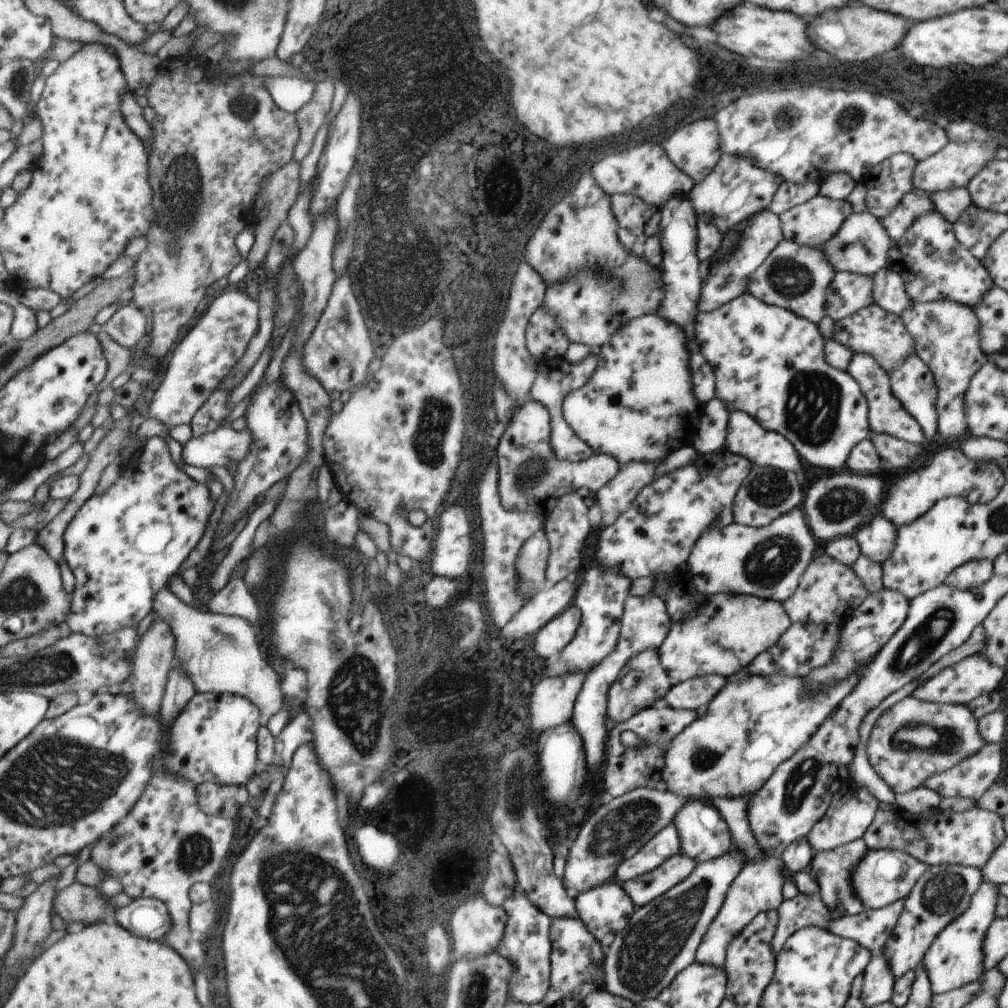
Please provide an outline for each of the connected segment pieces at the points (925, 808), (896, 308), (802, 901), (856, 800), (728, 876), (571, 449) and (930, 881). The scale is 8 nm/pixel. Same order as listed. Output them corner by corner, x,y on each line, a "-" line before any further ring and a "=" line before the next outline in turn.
917,788
917,790
911,790
907,794
899,794
895,796
895,804
903,810
907,810
909,814
915,814
915,816
923,816
925,820
931,818
935,812
939,812
939,806
943,802
943,796
929,790
929,788
=
883,268
881,272
873,274
873,280
875,280
875,288
873,288
875,304
885,312
901,316
907,308
913,306
913,298
905,290
903,278
897,272
=
797,894
791,900
783,900
777,908
779,922
775,926
775,934
771,940
771,950
775,956
781,954
785,942
803,928
827,928
831,924
831,912
823,904
821,896
801,896
=
847,778
841,788
833,794
833,800
829,804
829,810
825,812
825,816
813,826
813,830
805,836
813,848
813,852
829,852
835,848
841,848
845,844
851,844
853,840
861,840
867,832
867,828
875,822
877,810
879,810
881,802
877,798
873,798
873,794
859,782
853,782
851,778
=
741,852
697,864
691,876
681,880
681,884
651,904
635,908
625,930
621,930
605,950
605,984
601,990
639,1004
645,998
655,1000
663,988
669,988
675,976
695,962
699,944
723,908
727,890
741,868
=
593,354
589,358
585,358
583,362
579,362
579,364
567,364
567,366
557,368
557,370
555,368
545,368
545,364
541,364
539,372
537,372
535,380
533,380
533,386
529,390
531,392
531,400
543,404
547,408
547,412
549,412
549,420
551,420
551,448
553,448
555,456
559,460
563,460
563,462
579,464
579,462
585,462
585,460
589,460
593,456
593,450
583,440
579,440
579,436
563,420
561,406
563,406
563,398
569,392
581,388
591,378
595,368
597,368
597,356
593,356
=
957,864
929,866
917,878
909,896
903,900
903,910
897,920
897,926
893,928
893,934
889,936
887,944
879,950
879,956
883,954
883,958
889,962
889,972
893,972
895,980
905,976
907,972
913,972
917,964
921,964
939,932
953,920
957,920
965,912
965,908
969,908
971,898
979,890
981,882
981,870

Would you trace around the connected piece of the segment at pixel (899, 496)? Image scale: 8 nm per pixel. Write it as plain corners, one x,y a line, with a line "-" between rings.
955,444
953,448
945,448
929,460
927,466
911,468
911,472
903,470
903,476
895,472
895,480
885,488
885,500
881,504
881,516
889,520
893,526
903,528
917,522
921,516
927,514
937,500
947,496
959,496
969,500
969,504
989,504
997,498
1005,484
1003,472
999,472
997,464
991,462
971,462
965,454
961,454

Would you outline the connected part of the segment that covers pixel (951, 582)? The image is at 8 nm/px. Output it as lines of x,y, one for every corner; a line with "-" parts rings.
979,560
979,562
967,562
953,570
945,578
945,586
951,586
953,590
967,592
971,588
979,588
987,584
993,578
993,564
989,560

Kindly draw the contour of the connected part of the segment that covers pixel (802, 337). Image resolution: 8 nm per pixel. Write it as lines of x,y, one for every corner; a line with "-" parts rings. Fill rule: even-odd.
745,292
713,312
697,314
695,328
697,340
703,346
701,352
707,356
715,372
715,398
725,400
729,412
747,412
761,424
761,428
785,436
801,456
801,464
811,474
835,474
845,470
849,452
871,434
869,404
857,380
825,360
825,338
817,324
791,310
765,304

